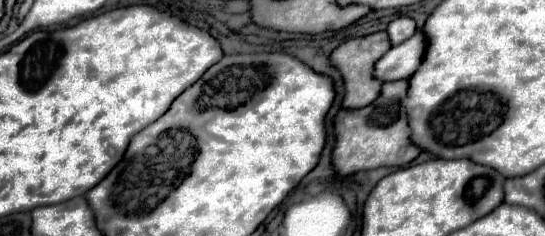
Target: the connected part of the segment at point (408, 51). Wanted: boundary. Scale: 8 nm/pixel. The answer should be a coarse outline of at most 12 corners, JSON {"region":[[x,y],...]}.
{"region":[[420,31],[376,61],[376,79],[408,79],[422,61]]}

